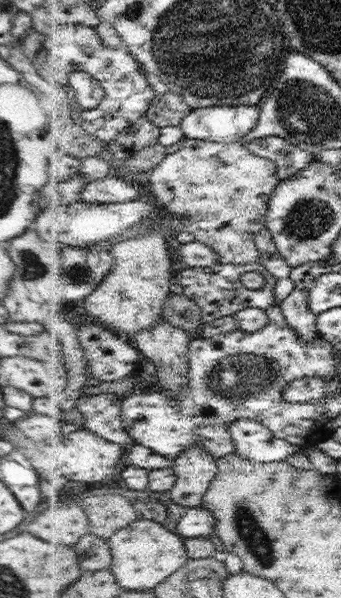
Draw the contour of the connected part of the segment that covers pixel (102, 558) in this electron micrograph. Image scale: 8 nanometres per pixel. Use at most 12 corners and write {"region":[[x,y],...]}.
{"region":[[98,535],[78,545],[84,569],[106,569],[114,563],[112,547]]}

